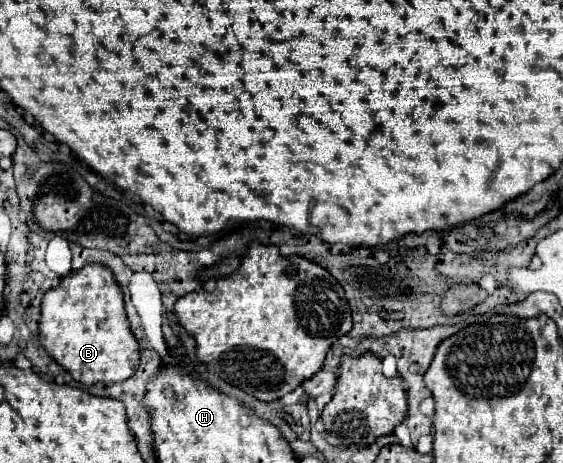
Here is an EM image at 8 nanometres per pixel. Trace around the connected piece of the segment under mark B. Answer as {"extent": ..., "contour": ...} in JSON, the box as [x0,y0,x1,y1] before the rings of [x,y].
{"extent":[39,264,139,386],"contour":[[[87,264],[81,270],[61,278],[57,288],[45,292],[41,300],[39,336],[41,346],[57,360],[57,364],[61,364],[77,382],[83,382],[85,386],[93,386],[97,382],[123,382],[131,378],[139,366],[139,344],[127,322],[123,290],[107,266]]]}

